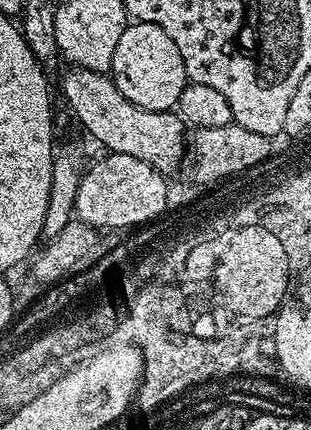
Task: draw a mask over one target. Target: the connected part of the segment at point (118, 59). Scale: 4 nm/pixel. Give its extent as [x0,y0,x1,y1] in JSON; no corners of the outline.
[109,21,189,110]

